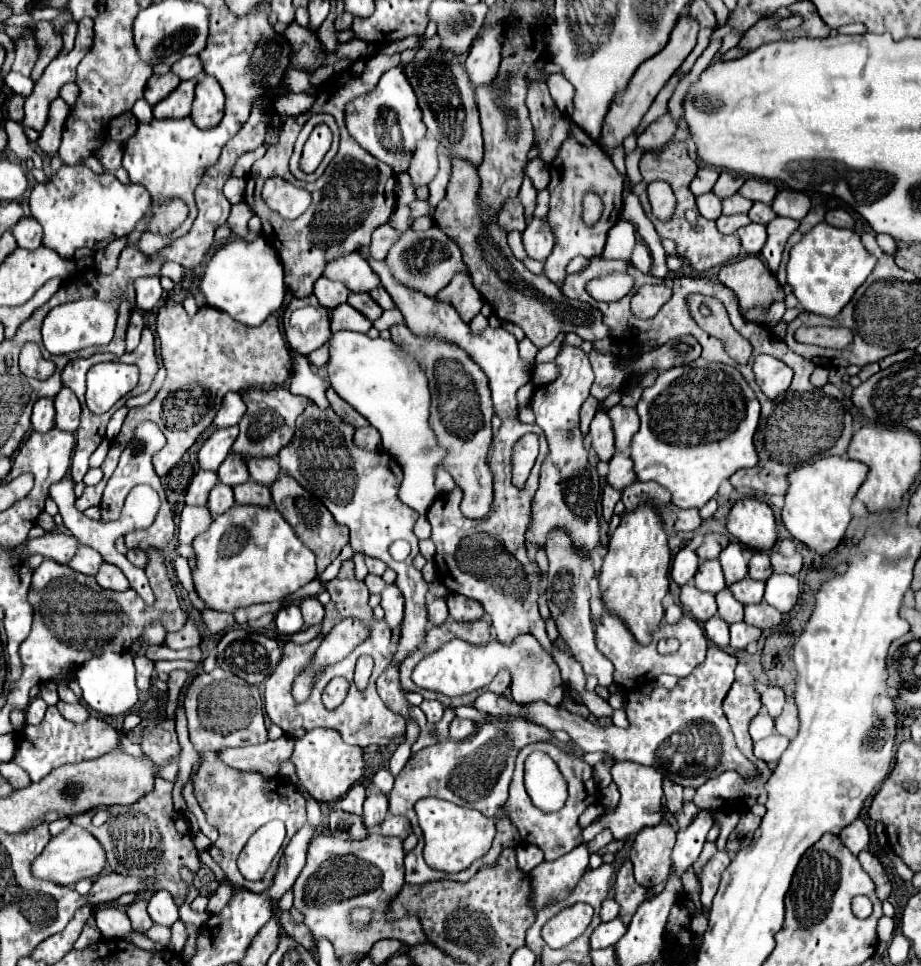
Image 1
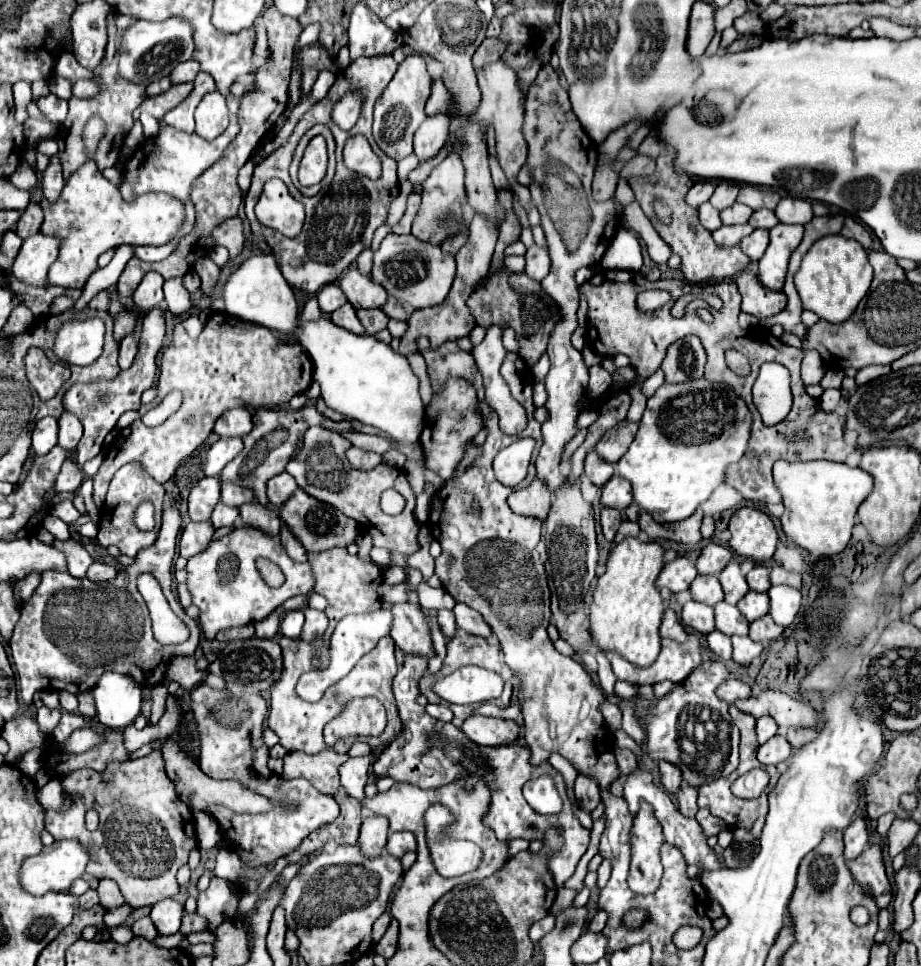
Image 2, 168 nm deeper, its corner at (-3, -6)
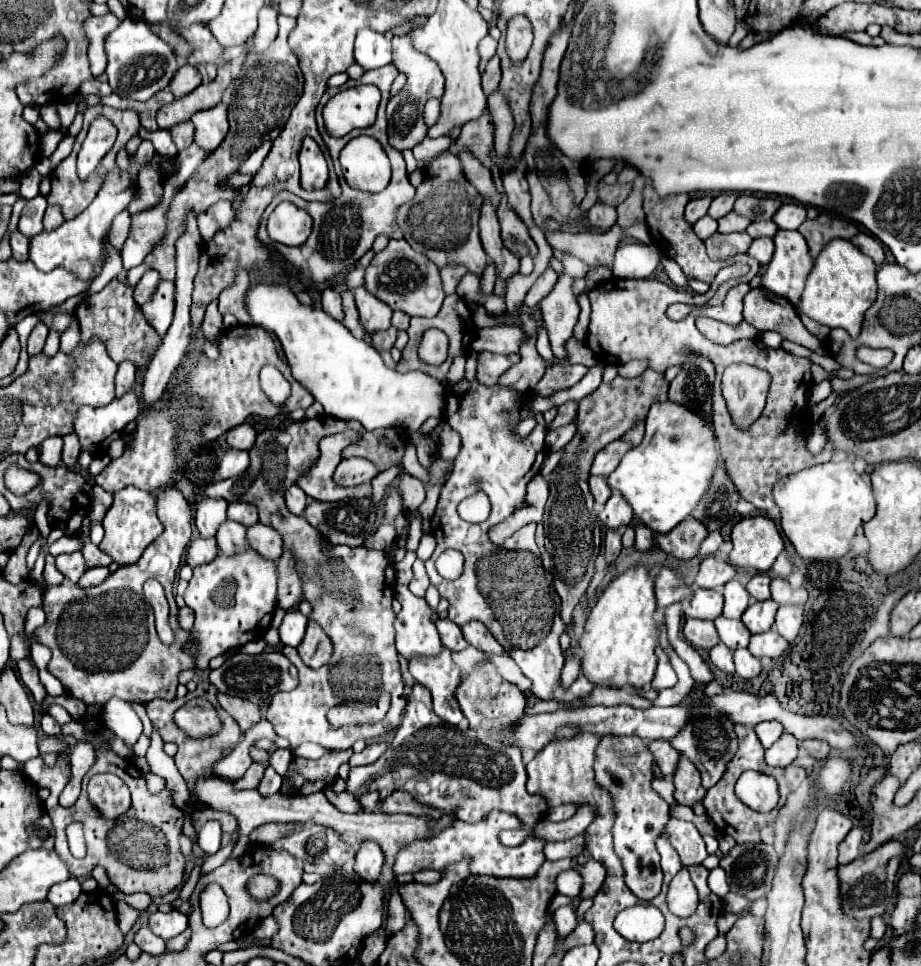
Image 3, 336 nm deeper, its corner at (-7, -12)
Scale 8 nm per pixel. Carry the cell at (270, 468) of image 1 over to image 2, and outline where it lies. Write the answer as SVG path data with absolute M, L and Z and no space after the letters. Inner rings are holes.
M282 472L282 474L276 474L274 478L268 480L266 496L274 506L282 506L282 502L286 502L286 498L290 498L290 494L296 488L298 488L296 480L288 472Z

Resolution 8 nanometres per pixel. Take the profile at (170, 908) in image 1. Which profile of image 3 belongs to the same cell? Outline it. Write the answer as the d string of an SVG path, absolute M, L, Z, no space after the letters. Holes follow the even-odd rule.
M154 912L148 918L150 930L162 940L170 940L188 928L188 916L182 912Z

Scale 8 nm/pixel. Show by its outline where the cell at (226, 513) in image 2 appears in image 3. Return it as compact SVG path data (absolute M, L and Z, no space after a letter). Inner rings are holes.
M224 522L216 534L216 540L218 540L218 548L222 554L238 554L238 552L244 552L246 550L246 528L238 522Z

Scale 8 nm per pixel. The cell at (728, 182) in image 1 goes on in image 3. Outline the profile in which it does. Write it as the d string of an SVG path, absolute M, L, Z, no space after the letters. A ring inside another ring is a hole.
M718 194L712 204L710 204L710 210L708 210L708 216L712 216L714 220L720 220L722 216L726 216L728 212L732 212L732 206L734 206L734 200L736 200L738 194Z

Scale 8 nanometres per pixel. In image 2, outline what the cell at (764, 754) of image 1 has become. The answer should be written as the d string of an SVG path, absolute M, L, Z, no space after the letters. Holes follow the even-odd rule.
M776 734L772 740L768 740L766 744L762 744L760 748L758 748L758 760L762 762L762 764L778 764L778 762L784 762L784 760L788 760L790 758L790 754L792 754L792 746L788 744L788 740L784 738L784 736L780 736L780 734Z

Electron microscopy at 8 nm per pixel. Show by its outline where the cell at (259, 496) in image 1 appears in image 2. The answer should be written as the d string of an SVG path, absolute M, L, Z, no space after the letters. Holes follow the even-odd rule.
M260 502L242 504L240 518L242 518L242 522L246 522L254 528L262 528L264 532L270 532L270 534L278 534L282 528L280 518L272 510L268 510L268 506L264 506Z

